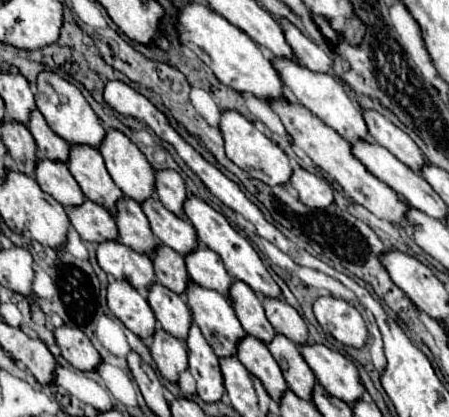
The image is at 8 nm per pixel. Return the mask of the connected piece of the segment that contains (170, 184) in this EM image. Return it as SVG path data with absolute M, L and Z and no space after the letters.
M170 169L156 171L156 195L168 211L172 211L178 217L186 217L184 201L188 193L186 193L184 179L176 171L170 171Z

